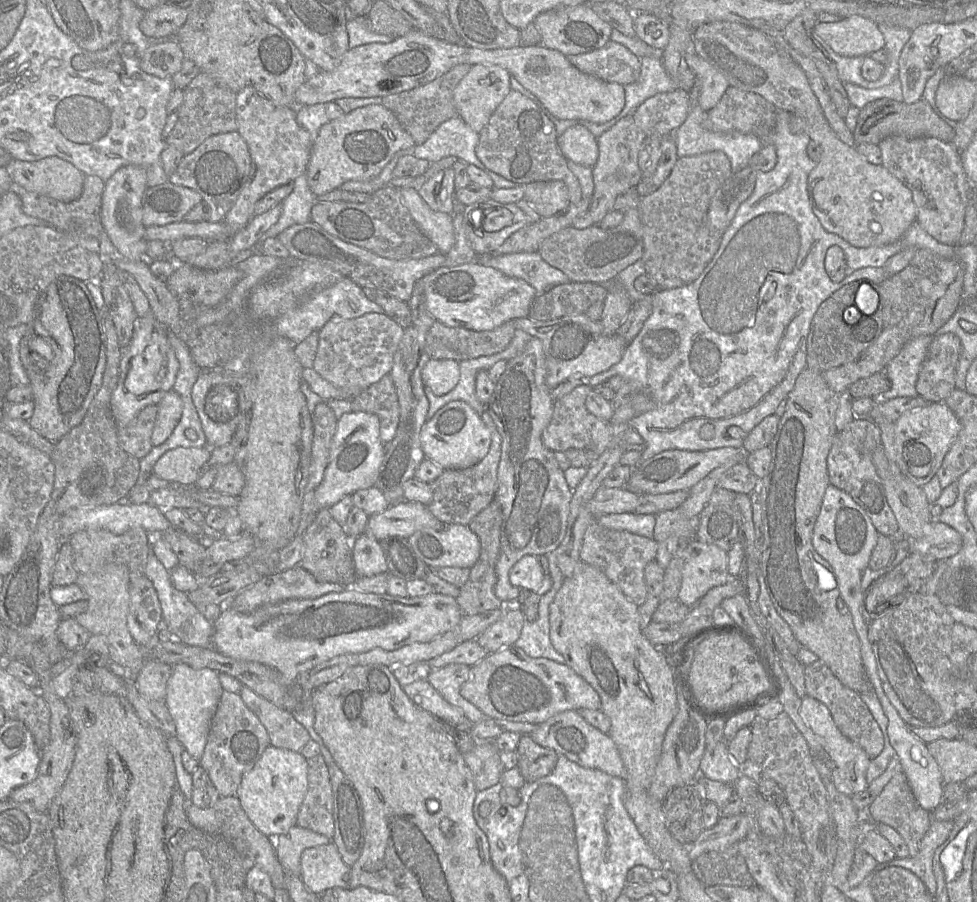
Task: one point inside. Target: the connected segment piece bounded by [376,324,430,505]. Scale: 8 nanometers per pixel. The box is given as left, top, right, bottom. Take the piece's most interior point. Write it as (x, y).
(403, 455)

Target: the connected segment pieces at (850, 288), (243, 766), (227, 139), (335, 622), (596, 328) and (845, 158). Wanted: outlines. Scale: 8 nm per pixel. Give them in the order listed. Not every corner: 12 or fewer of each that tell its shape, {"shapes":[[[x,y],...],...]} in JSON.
{"shapes":[[[863,281],[843,285],[816,311],[807,367],[827,371],[869,348],[884,329],[880,284],[872,314],[849,325]],[[223,690],[199,760],[220,797],[270,741],[240,694]],[[238,131],[205,139],[169,182],[224,221],[250,172]],[[364,593],[226,605],[211,647],[280,684],[336,656],[429,642],[456,598]],[[585,314],[514,326],[542,341],[551,390],[622,359],[628,346]],[[790,114],[822,154],[809,173],[823,228],[856,248],[900,240],[912,193],[829,124]]]}

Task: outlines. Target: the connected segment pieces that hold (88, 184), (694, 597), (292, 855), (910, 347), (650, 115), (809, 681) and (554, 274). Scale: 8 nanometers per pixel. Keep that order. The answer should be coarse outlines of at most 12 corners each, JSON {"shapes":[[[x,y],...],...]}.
{"shapes":[[[86,175],[81,195],[62,202],[14,182],[26,215],[75,240],[96,238],[105,181]],[[692,539],[678,599],[693,607],[726,584],[728,554]],[[292,826],[274,839],[285,872],[300,877],[301,854],[331,839]],[[932,336],[908,340],[887,364],[881,400],[918,395]],[[681,88],[657,93],[634,112],[648,137],[673,135],[691,99]],[[822,661],[804,667],[807,696],[870,760],[883,735],[860,695]],[[539,252],[479,255],[475,262],[524,280],[536,296],[572,282]]]}

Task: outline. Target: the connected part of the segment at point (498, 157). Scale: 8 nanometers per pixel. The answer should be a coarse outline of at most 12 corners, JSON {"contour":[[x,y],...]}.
{"contour":[[511,89],[480,132],[476,155],[524,185],[580,183],[555,125]]}

